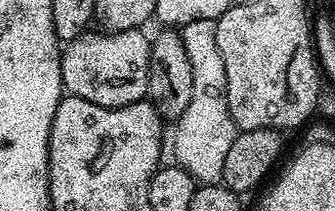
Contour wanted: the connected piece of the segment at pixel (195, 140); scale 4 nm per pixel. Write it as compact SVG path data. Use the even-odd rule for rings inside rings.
M196 19L181 26L180 34L192 71L192 99L188 109L176 121L174 157L195 182L216 185L221 182L224 158L228 155L236 136L236 126L228 111L228 75L224 75L224 59L216 47L216 27L208 19Z

